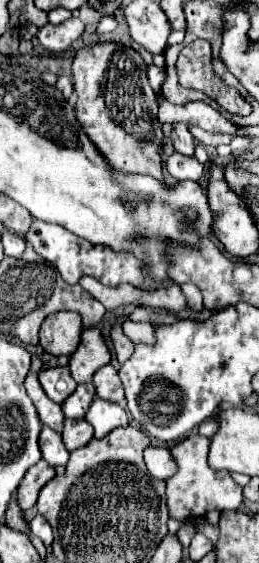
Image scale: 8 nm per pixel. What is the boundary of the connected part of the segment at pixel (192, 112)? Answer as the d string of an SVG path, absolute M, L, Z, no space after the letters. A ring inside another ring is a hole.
M161 100L159 106L159 120L161 122L185 122L189 126L199 126L207 132L221 132L221 134L233 134L237 128L231 120L225 120L215 108L211 108L207 102L191 102L183 106L175 106L167 100Z

